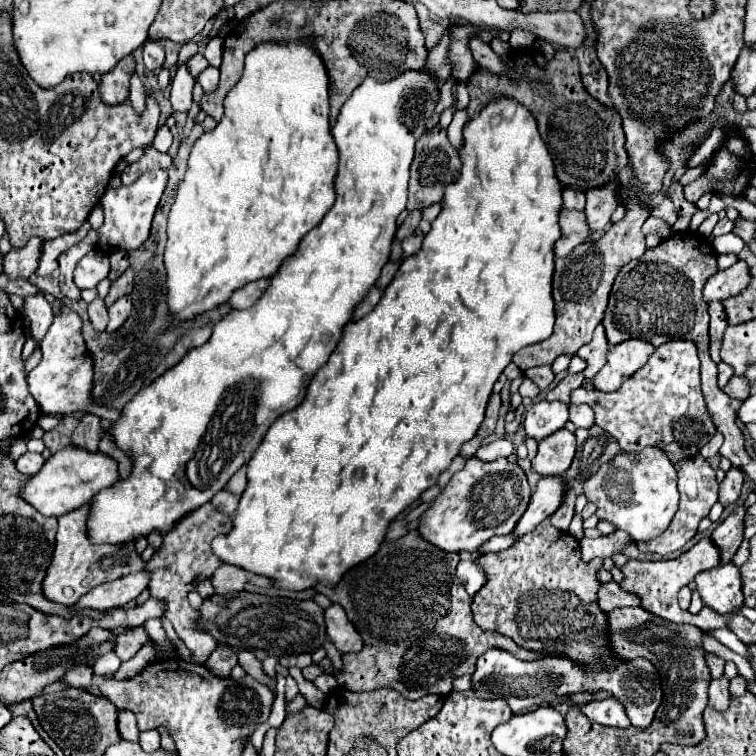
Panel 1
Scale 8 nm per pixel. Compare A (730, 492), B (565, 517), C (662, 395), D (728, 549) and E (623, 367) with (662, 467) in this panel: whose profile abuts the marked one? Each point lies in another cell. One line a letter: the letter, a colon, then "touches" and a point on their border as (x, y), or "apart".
A: apart
B: touches (597, 470)
C: touches (650, 446)
D: apart
E: apart

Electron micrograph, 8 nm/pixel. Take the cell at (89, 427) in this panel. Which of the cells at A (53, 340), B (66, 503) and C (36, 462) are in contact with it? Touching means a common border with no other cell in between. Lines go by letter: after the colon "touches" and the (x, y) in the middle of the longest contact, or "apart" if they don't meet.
A: touches (93, 414)
B: touches (84, 447)
C: apart

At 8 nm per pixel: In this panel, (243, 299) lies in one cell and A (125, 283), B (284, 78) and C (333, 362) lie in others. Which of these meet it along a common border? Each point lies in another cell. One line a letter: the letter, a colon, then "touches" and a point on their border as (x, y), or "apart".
A: apart
B: touches (245, 285)
C: apart

